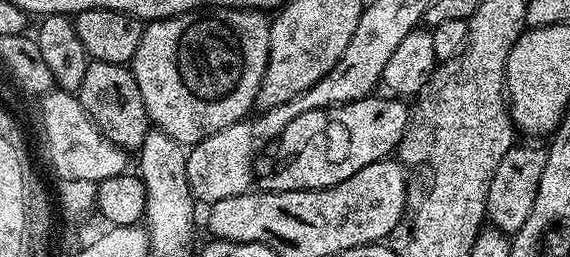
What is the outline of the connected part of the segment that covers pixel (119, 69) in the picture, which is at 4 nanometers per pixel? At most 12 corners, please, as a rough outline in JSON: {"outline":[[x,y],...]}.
{"outline":[[89,60],[78,96],[98,131],[140,150],[150,122],[128,65]]}

